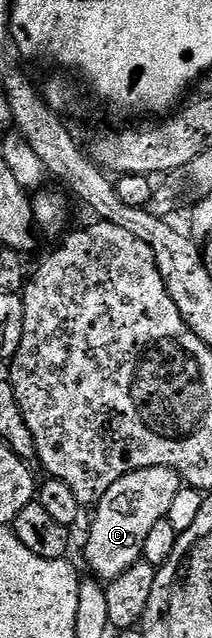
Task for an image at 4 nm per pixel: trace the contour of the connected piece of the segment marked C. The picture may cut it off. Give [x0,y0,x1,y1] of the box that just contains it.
[84,467,182,581]

